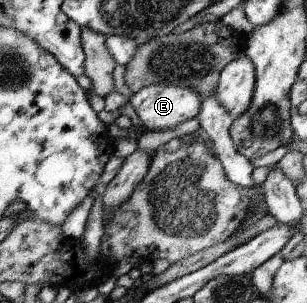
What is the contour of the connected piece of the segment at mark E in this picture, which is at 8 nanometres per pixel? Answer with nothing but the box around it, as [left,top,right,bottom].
[128,84,201,131]

